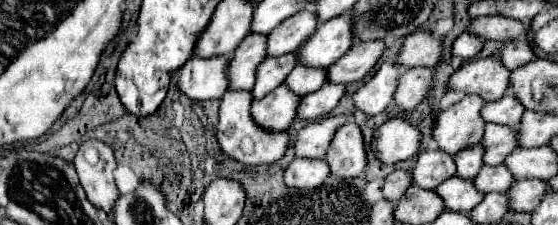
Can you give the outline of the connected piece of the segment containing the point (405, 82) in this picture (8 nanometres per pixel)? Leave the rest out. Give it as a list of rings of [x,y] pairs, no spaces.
[[[408,68],[400,74],[394,92],[394,104],[402,110],[416,108],[428,94],[434,78],[434,68]]]

